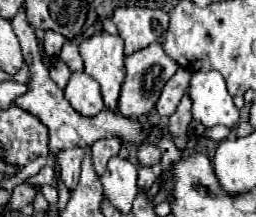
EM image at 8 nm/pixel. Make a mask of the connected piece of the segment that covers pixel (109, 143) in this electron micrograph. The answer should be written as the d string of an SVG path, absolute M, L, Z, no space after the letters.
M103 138L99 142L93 142L91 146L91 154L93 154L93 166L95 166L95 172L101 176L105 166L107 166L107 160L117 156L121 148L121 142L119 138Z

